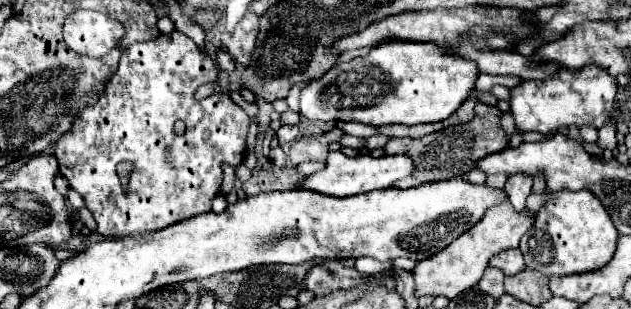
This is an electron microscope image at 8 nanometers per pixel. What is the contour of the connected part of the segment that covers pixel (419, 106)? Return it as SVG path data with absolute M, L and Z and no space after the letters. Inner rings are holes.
M387 42L371 48L367 56L353 58L349 64L339 64L331 68L325 76L311 82L301 92L301 114L307 120L323 122L363 122L371 126L383 124L421 124L421 122L441 122L449 118L469 96L479 76L479 68L473 60L465 60L457 54L447 54L441 46L433 42Z

